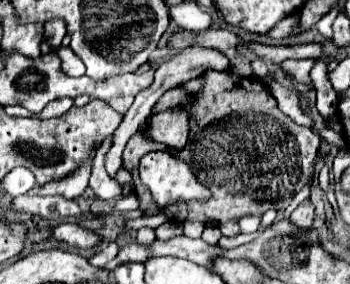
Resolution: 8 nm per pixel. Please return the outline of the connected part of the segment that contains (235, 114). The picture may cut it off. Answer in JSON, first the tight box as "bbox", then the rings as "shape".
{"bbox":[152,70,320,224],"shape":[[[206,70],[202,74],[204,86],[198,92],[186,92],[184,86],[174,86],[166,90],[166,94],[158,100],[152,114],[158,114],[162,110],[182,110],[188,108],[190,112],[190,140],[182,150],[172,150],[178,154],[184,162],[188,162],[190,170],[196,174],[196,178],[210,186],[212,198],[200,206],[200,212],[196,214],[190,210],[172,210],[170,220],[184,222],[184,220],[200,220],[200,222],[216,222],[224,224],[230,220],[238,220],[242,214],[264,214],[270,208],[286,210],[294,198],[306,184],[312,184],[314,180],[314,160],[318,154],[320,136],[312,132],[312,128],[298,126],[292,118],[288,118],[280,108],[276,98],[270,94],[268,86],[254,78],[242,78],[232,76],[226,72]]]}

